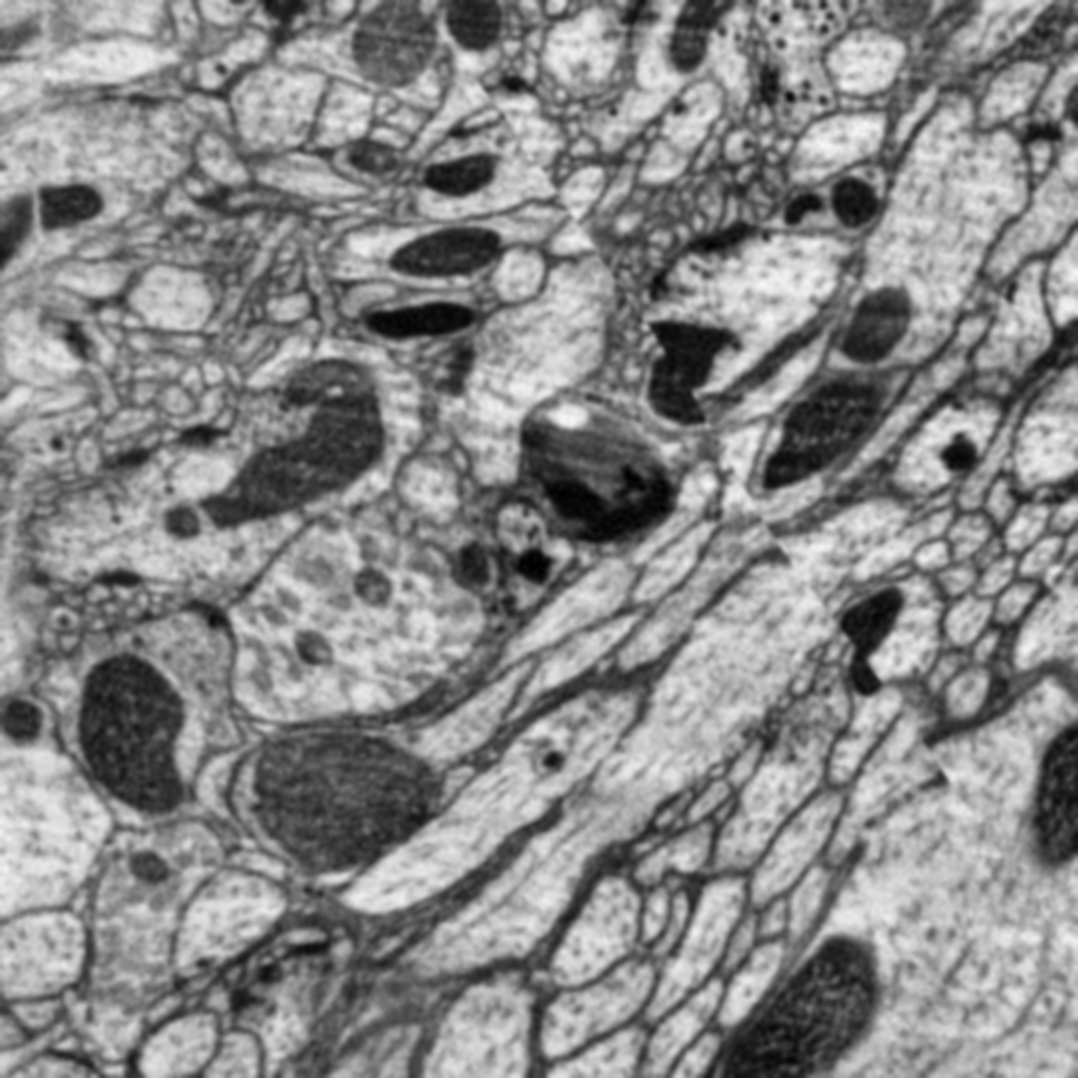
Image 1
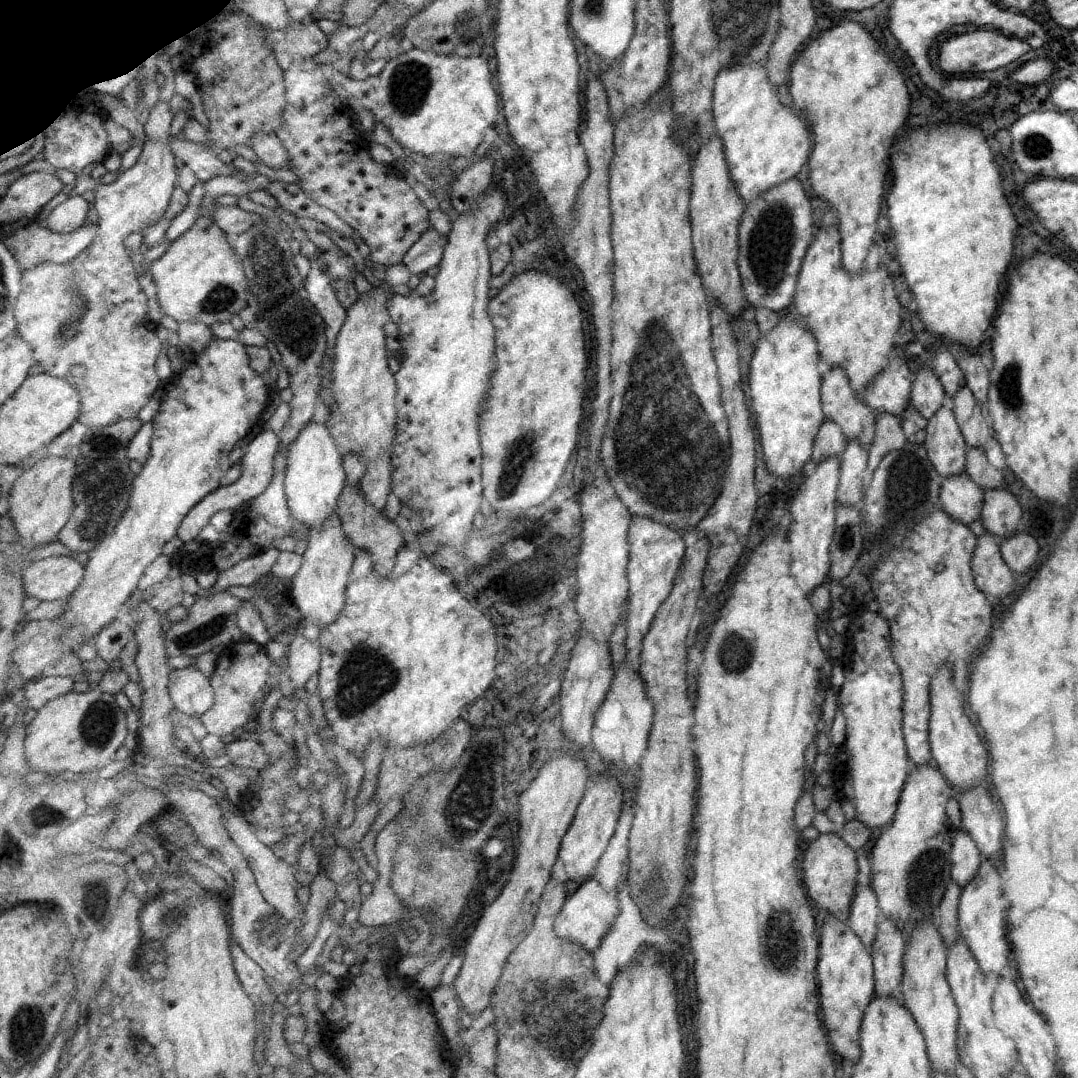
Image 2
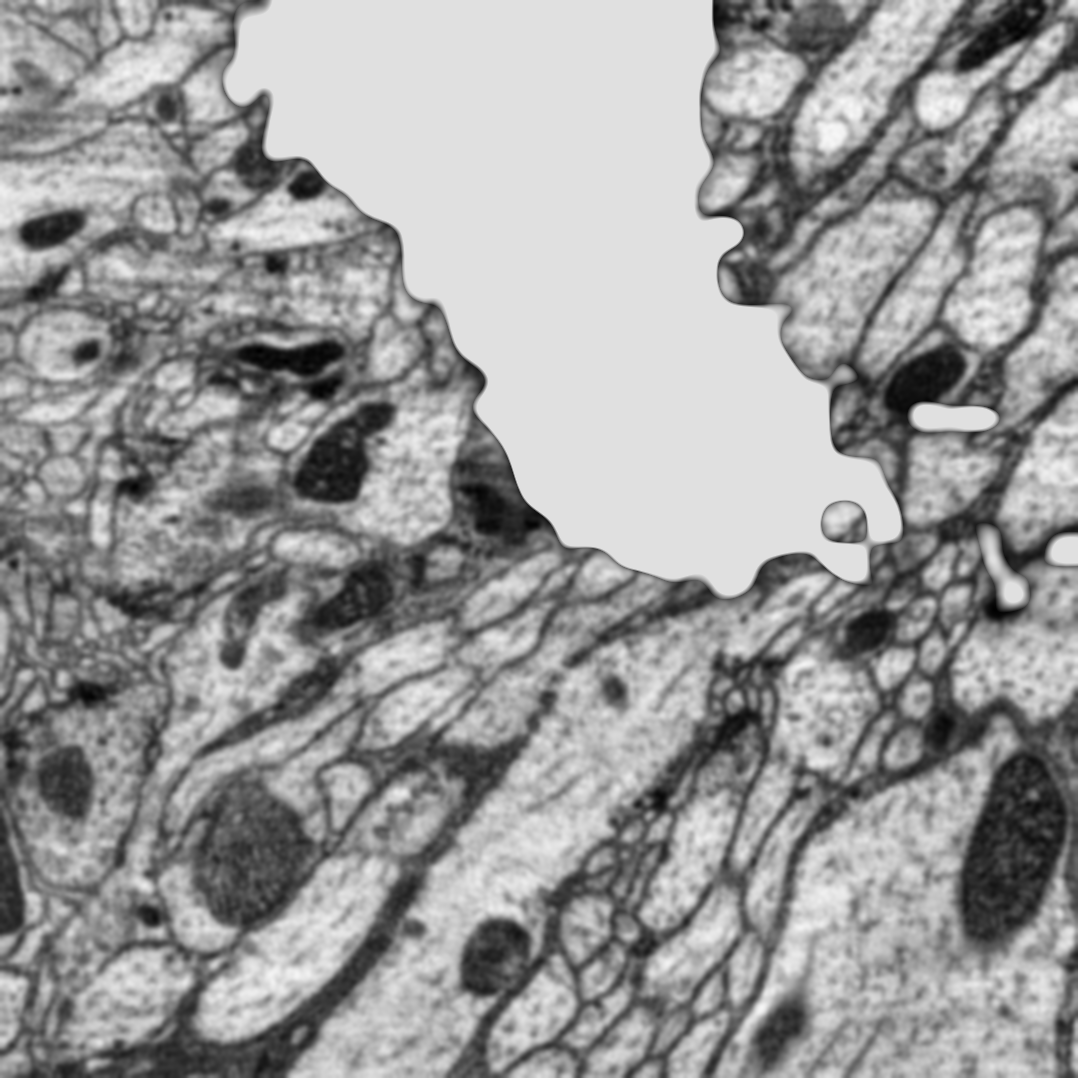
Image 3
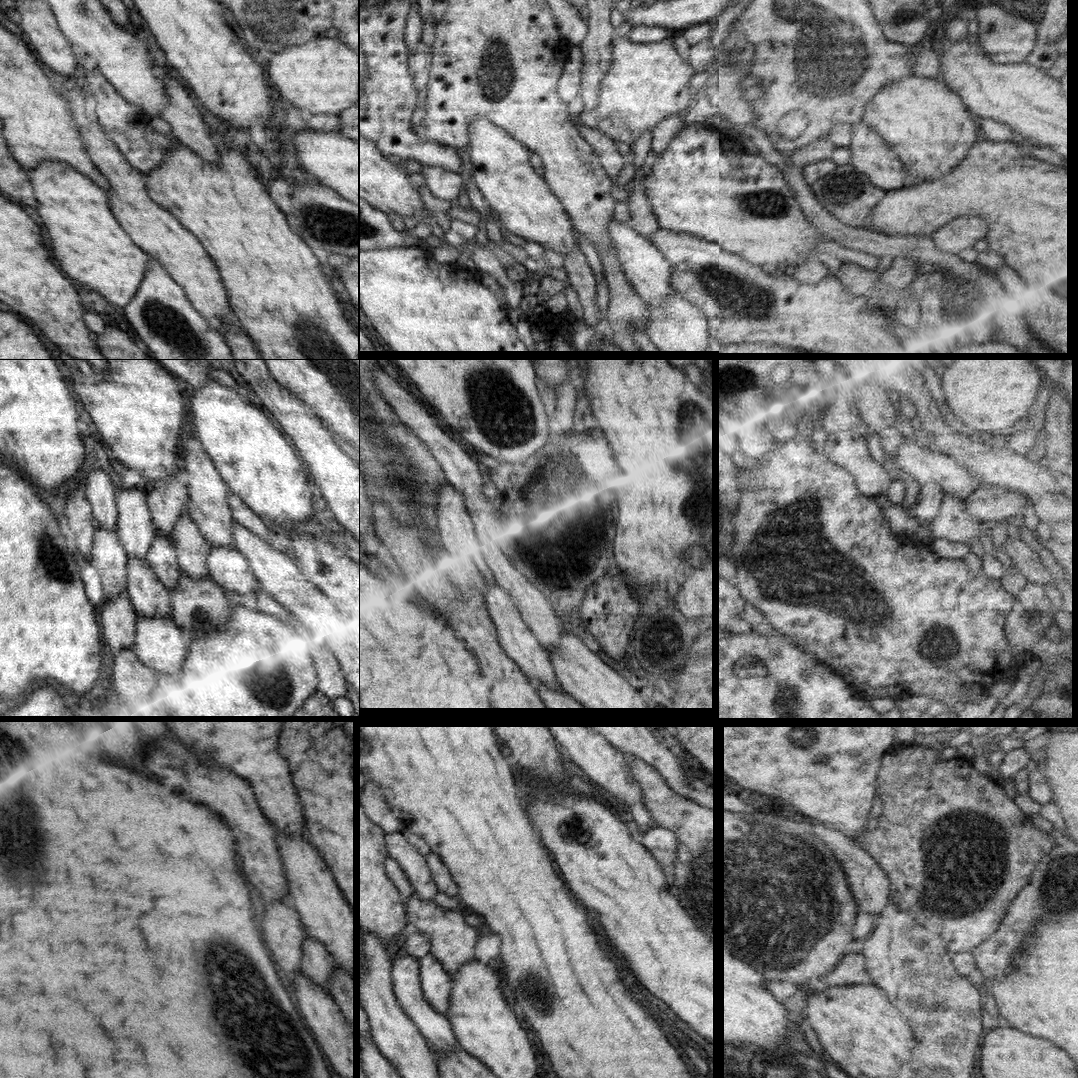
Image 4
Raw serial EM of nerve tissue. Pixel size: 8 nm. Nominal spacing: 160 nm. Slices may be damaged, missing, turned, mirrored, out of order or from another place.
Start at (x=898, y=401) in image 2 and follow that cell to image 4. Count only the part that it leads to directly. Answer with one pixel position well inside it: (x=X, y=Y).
(x=168, y=502)

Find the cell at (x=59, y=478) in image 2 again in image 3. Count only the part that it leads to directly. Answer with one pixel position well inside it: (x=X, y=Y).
(x=220, y=148)

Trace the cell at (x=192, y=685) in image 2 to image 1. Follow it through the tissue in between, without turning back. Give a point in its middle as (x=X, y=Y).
(x=288, y=309)

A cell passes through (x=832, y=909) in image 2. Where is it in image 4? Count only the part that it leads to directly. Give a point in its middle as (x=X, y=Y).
(x=452, y=943)

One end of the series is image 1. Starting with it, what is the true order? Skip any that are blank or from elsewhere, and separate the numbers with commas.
1, 4, 3, 2

